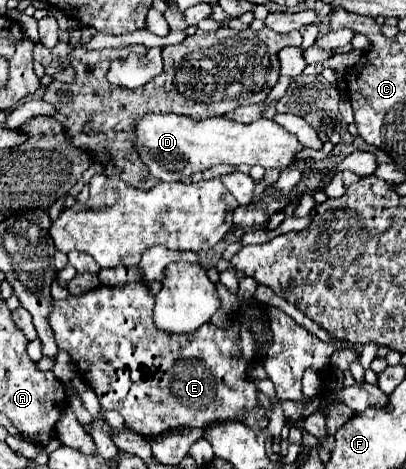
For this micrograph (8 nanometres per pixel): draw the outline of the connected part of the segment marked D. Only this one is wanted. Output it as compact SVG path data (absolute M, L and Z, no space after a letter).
M146 114L136 122L136 148L152 176L162 182L178 182L218 164L260 164L264 168L286 168L294 164L300 142L274 120L265 118L250 124L238 124L228 118L194 122L192 118L178 114Z

